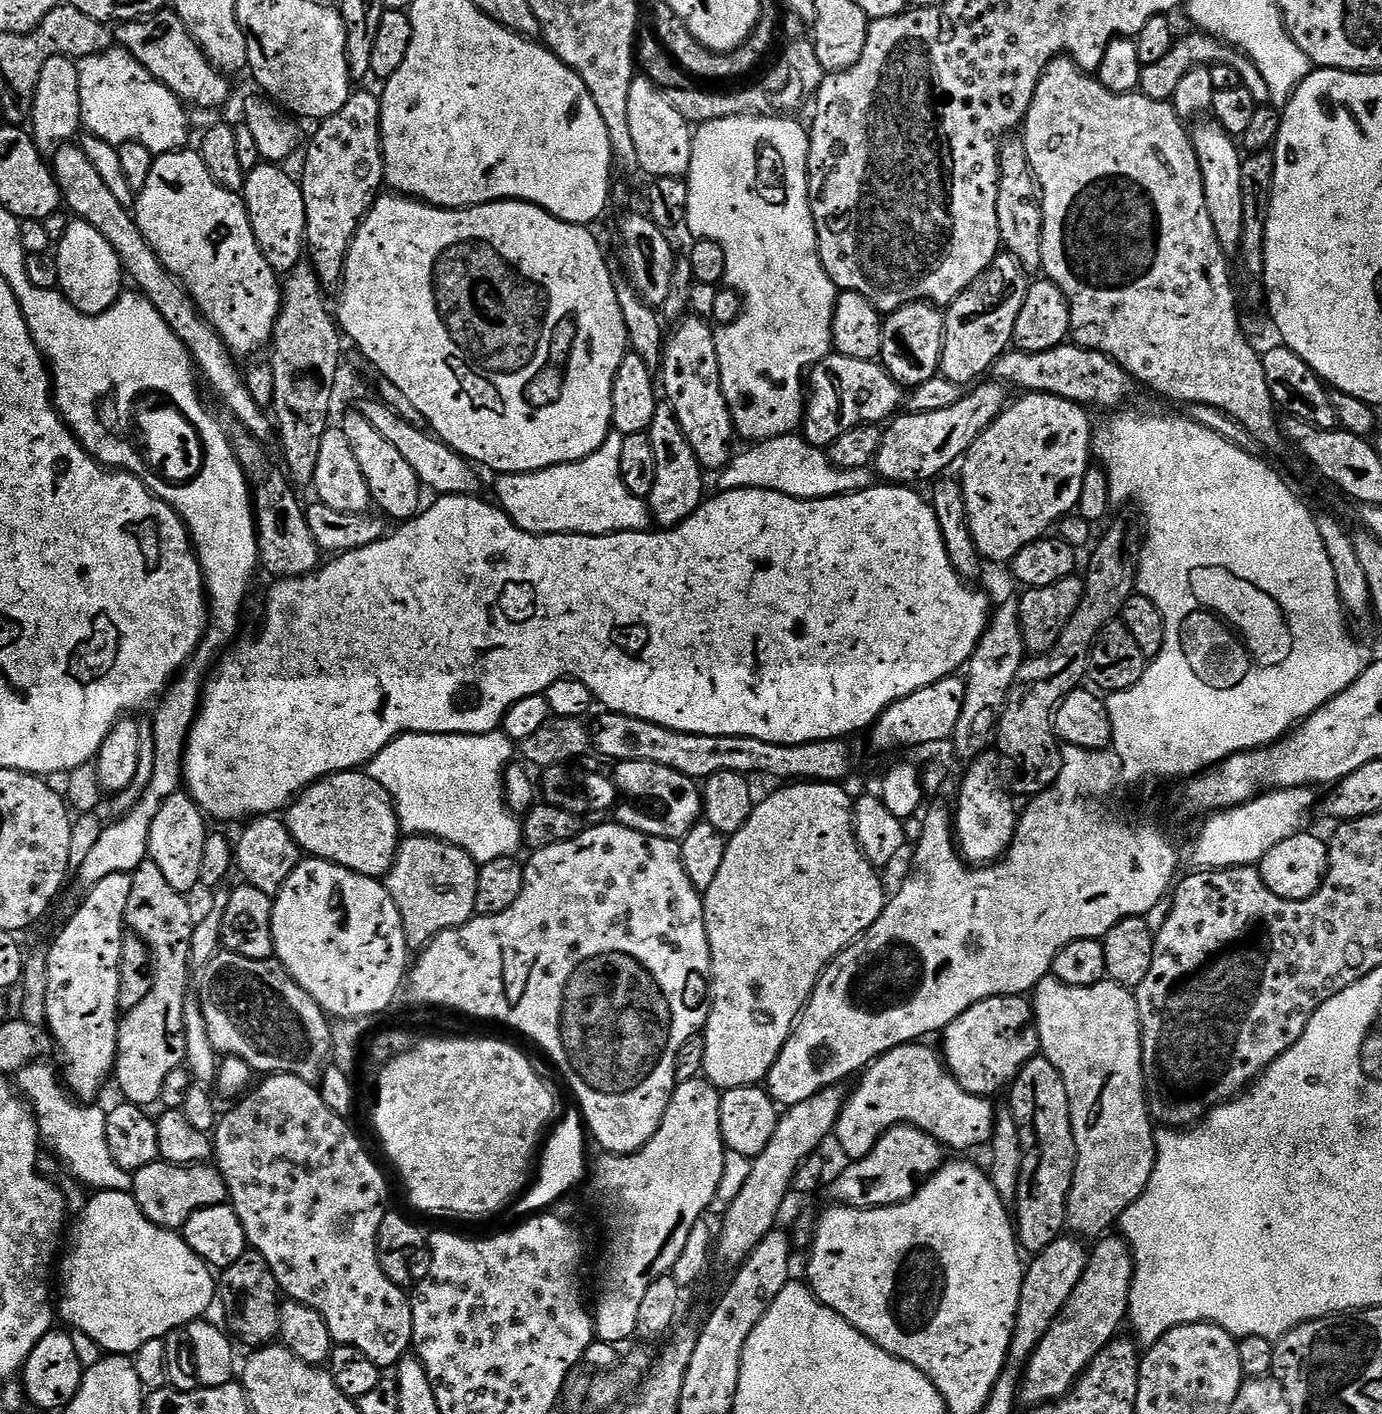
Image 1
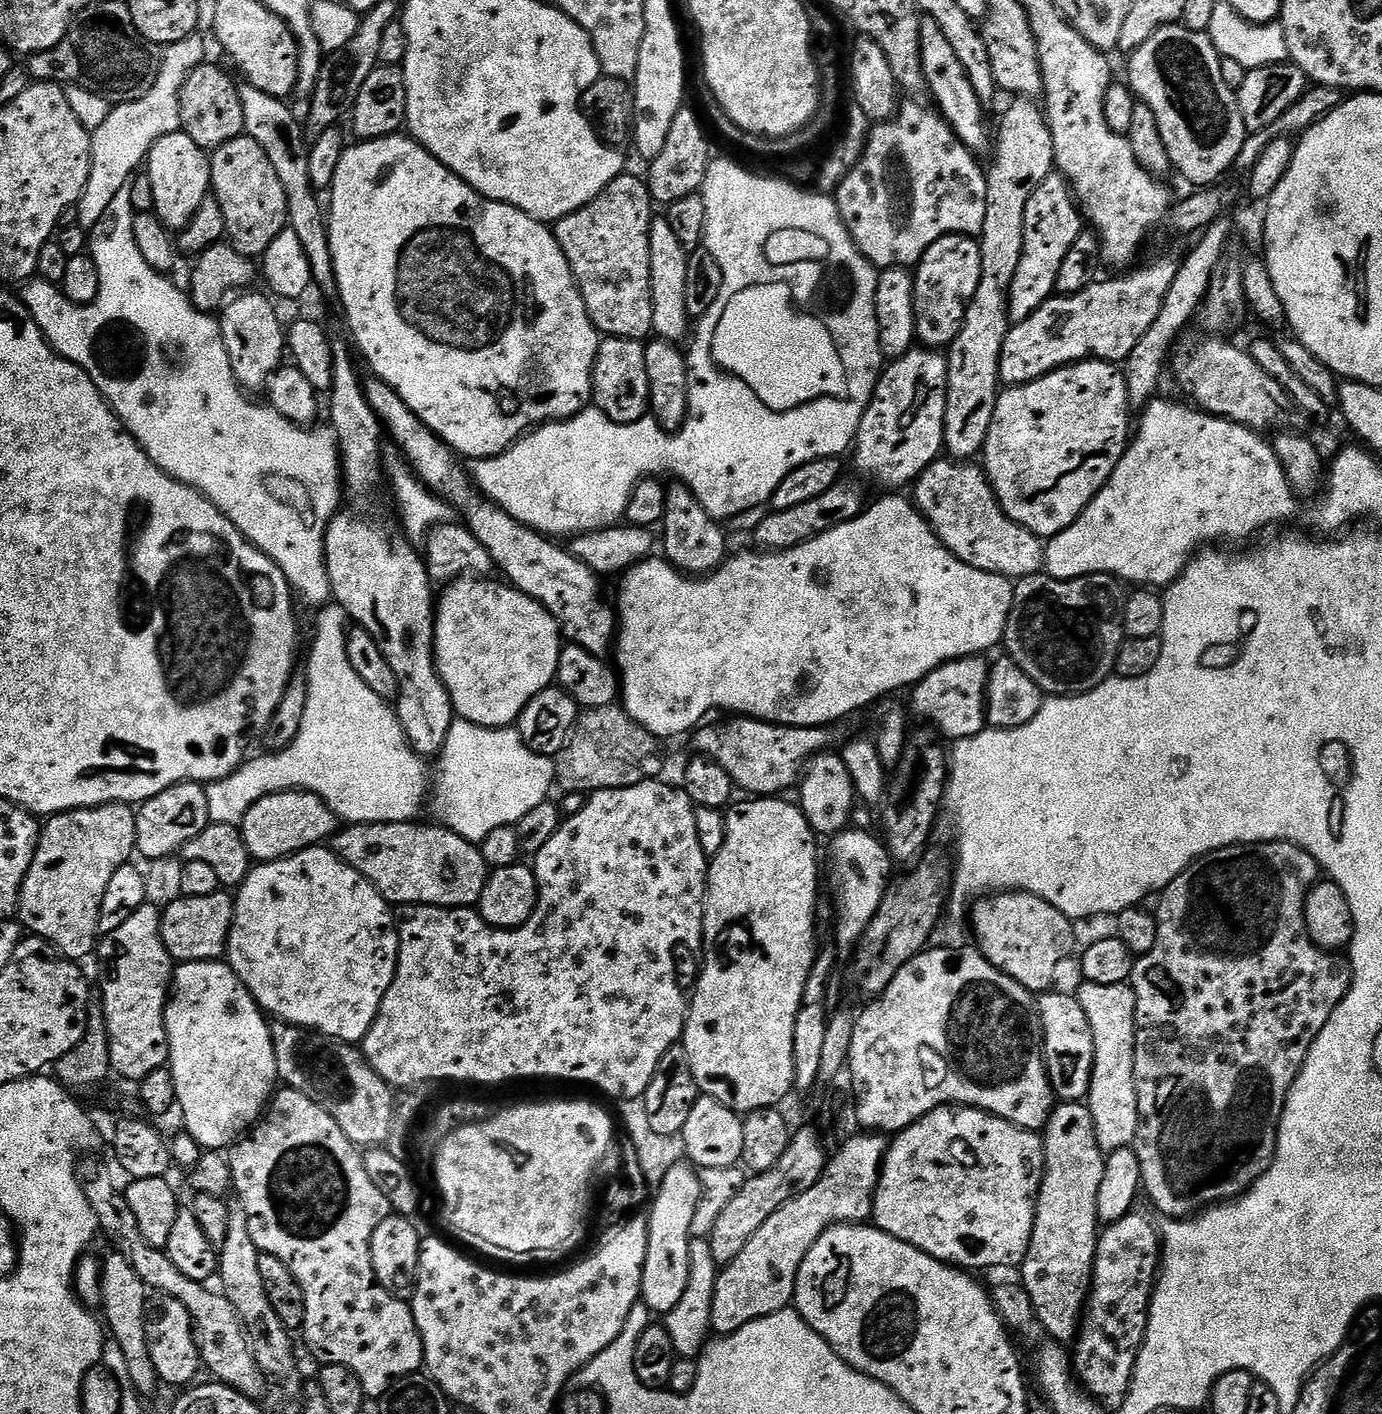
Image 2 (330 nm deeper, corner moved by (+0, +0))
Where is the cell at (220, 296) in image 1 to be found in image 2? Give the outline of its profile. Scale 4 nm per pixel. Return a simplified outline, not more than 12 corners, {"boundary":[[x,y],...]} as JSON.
{"boundary":[[183,134],[146,161],[154,211],[169,229],[210,195],[210,156]]}

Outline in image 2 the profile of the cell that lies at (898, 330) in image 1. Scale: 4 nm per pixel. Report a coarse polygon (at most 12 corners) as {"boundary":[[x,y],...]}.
{"boundary":[[979,239],[931,244],[914,275],[916,339],[947,349],[982,278]]}

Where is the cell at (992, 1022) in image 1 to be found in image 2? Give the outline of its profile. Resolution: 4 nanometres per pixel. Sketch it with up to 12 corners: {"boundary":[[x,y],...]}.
{"boundary":[[1075,995],[1039,997],[1055,1099],[1087,1101],[1094,1034]]}

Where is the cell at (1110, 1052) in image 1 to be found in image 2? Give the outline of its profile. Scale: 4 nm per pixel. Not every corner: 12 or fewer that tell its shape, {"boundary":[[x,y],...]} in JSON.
{"boundary":[[1084,982],[1094,1034],[1086,1103],[1098,1146],[1129,1147],[1141,1124],[1136,995]]}

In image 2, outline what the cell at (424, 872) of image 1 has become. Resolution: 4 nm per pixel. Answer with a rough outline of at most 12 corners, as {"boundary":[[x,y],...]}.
{"boundary":[[439,823],[348,824],[339,860],[389,905],[479,905],[479,847]]}

